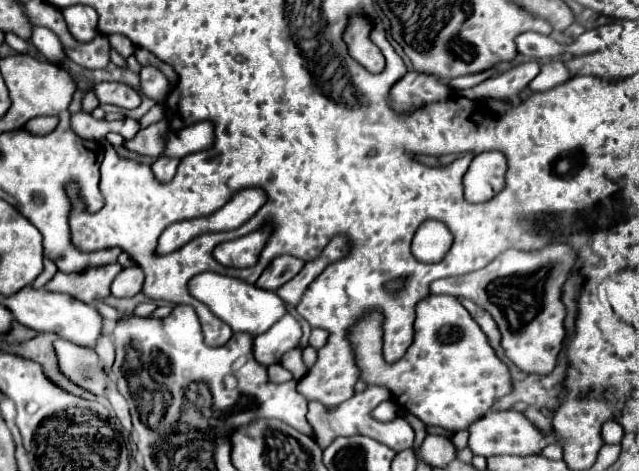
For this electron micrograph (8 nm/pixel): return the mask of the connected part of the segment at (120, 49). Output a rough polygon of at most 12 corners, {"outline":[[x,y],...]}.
{"outline":[[126,36],[108,37],[114,48],[125,59],[132,55],[135,46]]}

